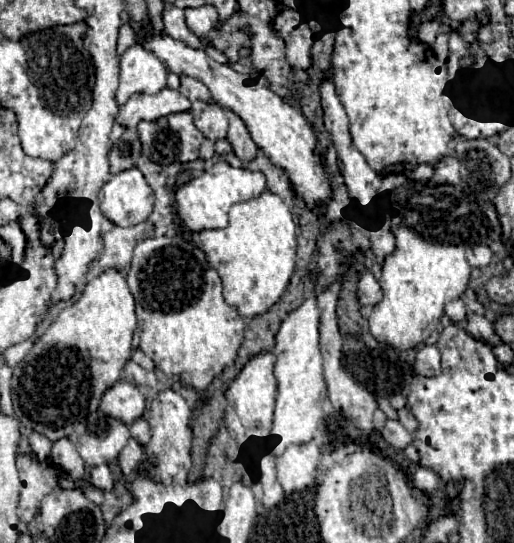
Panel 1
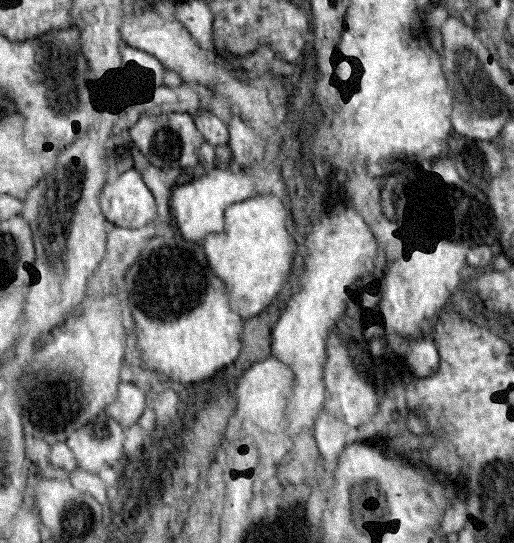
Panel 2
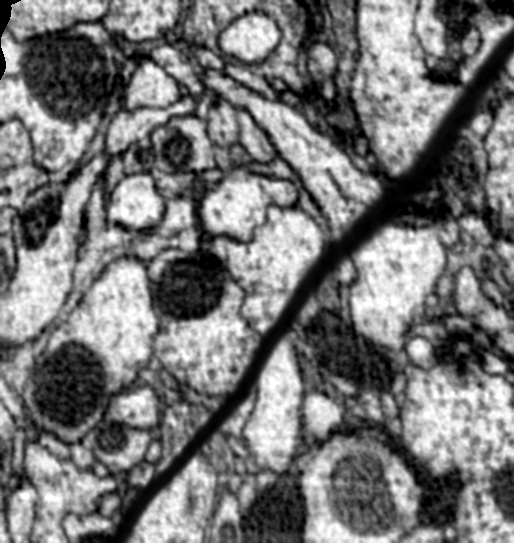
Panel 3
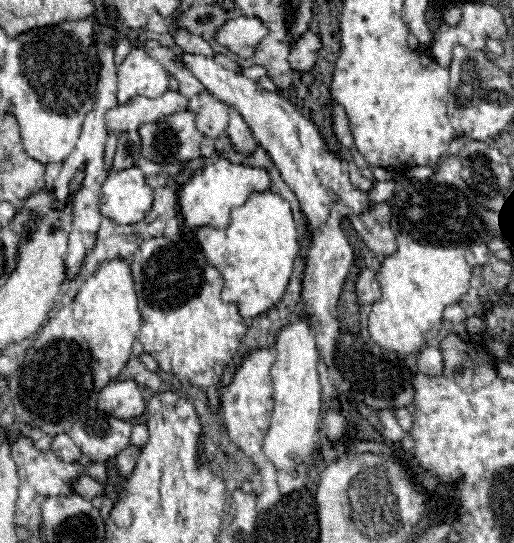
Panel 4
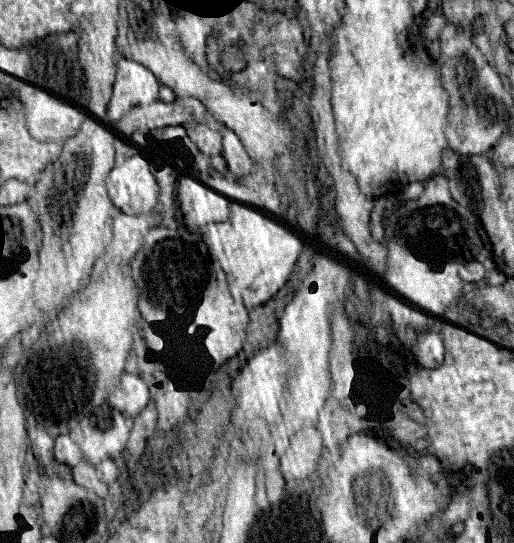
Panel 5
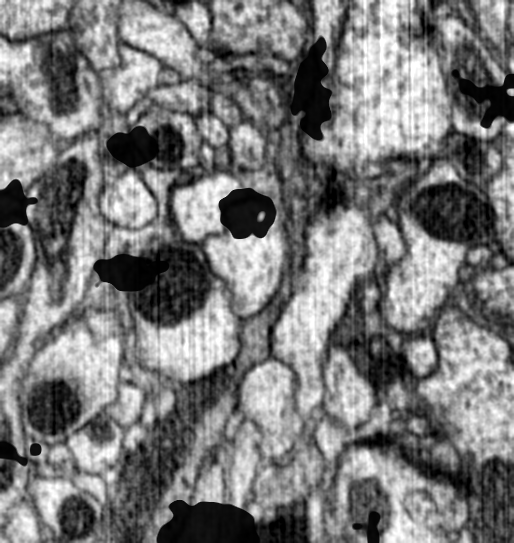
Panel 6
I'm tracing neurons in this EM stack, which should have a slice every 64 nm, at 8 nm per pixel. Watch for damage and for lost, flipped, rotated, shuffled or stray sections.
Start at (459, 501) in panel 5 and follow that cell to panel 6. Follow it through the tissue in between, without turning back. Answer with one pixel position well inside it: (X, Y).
(462, 509)

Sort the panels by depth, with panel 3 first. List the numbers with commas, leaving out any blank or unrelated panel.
3, 4, 1, 5, 2, 6

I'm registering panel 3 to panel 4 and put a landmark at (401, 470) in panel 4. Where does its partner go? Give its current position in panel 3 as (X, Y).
(391, 462)

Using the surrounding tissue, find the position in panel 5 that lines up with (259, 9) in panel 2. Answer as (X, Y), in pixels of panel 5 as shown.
(253, 23)

